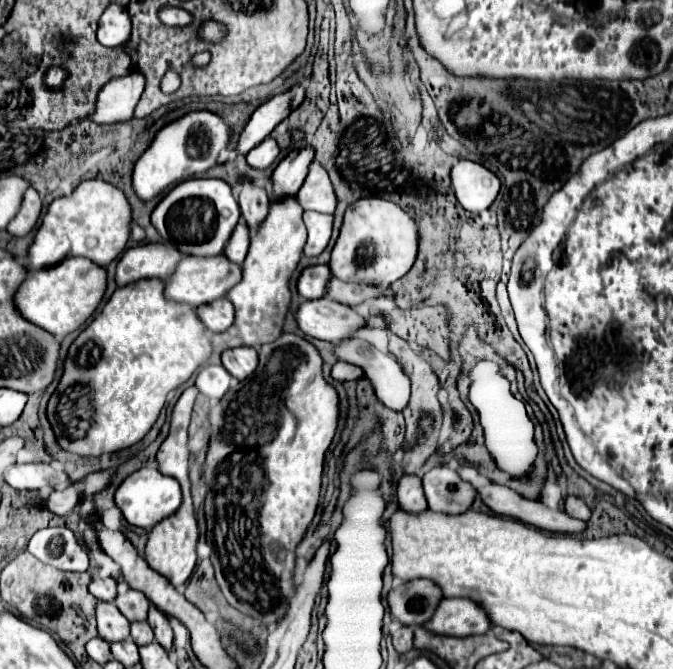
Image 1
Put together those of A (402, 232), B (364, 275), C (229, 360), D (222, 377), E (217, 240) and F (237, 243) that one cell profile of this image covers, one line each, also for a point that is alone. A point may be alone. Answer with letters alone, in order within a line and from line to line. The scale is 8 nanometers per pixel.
A B
C
D
E
F

